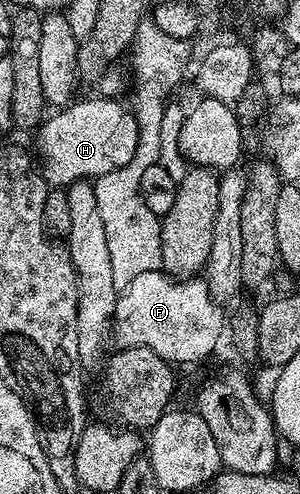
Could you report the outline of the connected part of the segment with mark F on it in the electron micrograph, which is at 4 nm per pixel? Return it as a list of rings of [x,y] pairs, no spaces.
[[[162,269],[144,271],[144,275],[136,275],[132,283],[121,290],[120,300],[116,303],[112,337],[124,349],[132,347],[148,347],[148,351],[156,351],[166,361],[198,361],[201,357],[210,357],[214,352],[217,340],[223,335],[224,313],[210,294],[205,280],[175,279]]]

